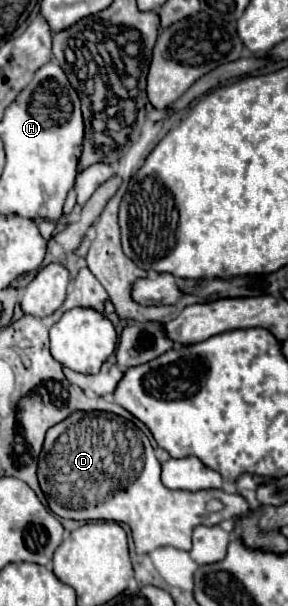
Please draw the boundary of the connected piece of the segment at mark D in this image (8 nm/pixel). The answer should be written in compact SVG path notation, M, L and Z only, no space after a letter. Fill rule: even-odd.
M102 410L92 412L74 412L66 420L54 424L46 432L46 440L38 458L38 482L48 500L50 510L60 518L72 520L114 520L128 524L134 536L136 552L148 554L160 546L174 546L180 550L190 550L190 536L194 526L218 524L228 518L238 518L248 512L248 502L238 494L228 494L224 490L200 490L184 492L170 490L160 482L160 462L154 456L150 440L138 428L124 426L118 432L118 416ZM208 500L220 500L224 508L220 512L208 512Z

